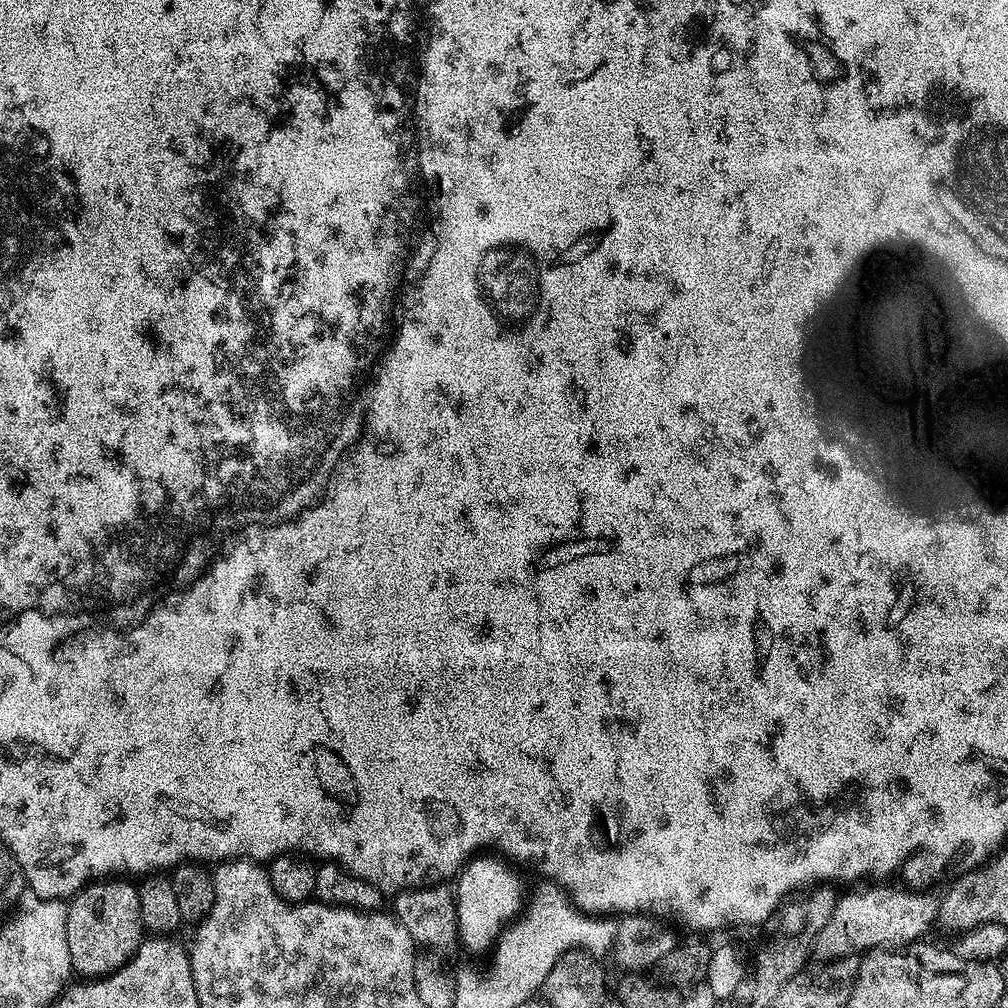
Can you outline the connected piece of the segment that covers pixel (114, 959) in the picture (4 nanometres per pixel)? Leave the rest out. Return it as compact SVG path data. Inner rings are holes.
M101 878L85 884L67 901L66 946L70 946L73 973L80 978L99 978L117 972L145 939L138 887L128 878Z

